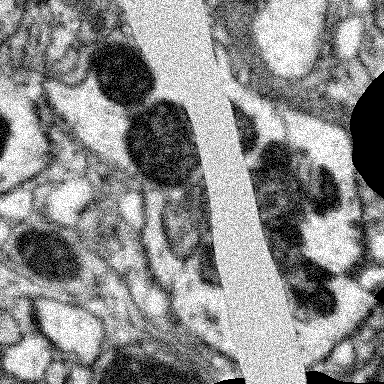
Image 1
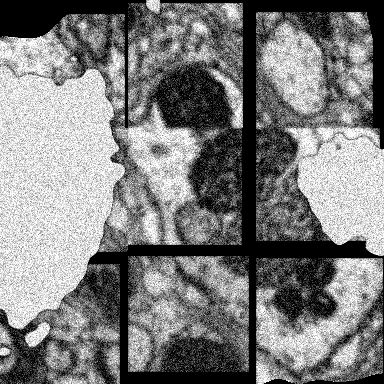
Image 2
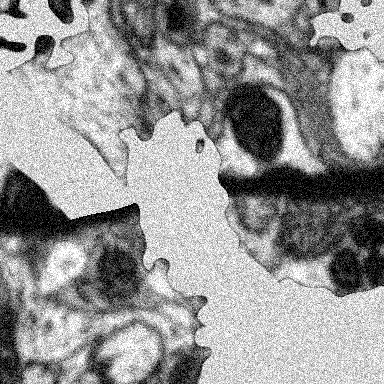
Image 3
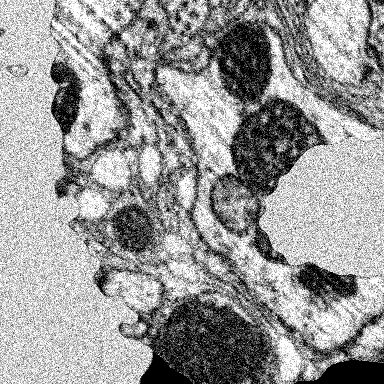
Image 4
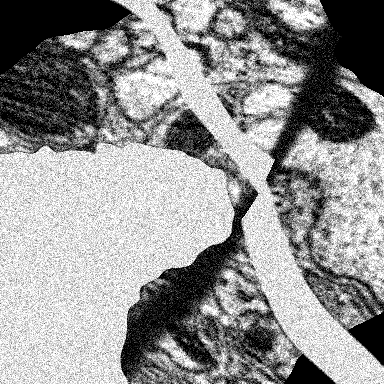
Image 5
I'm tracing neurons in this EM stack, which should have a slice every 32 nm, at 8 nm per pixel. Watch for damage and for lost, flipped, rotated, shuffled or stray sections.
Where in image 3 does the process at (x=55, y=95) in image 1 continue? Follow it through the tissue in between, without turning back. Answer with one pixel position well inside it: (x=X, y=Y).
(x=355, y=219)

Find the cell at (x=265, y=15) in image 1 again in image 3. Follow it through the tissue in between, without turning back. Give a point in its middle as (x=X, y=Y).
(x=367, y=82)

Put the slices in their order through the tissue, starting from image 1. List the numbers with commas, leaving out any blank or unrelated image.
1, 5, 4, 2, 3

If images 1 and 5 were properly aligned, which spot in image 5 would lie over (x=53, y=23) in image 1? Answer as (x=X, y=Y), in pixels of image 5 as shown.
(x=245, y=285)

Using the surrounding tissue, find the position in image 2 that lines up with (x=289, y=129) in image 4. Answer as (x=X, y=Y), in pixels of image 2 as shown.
(x=262, y=141)

